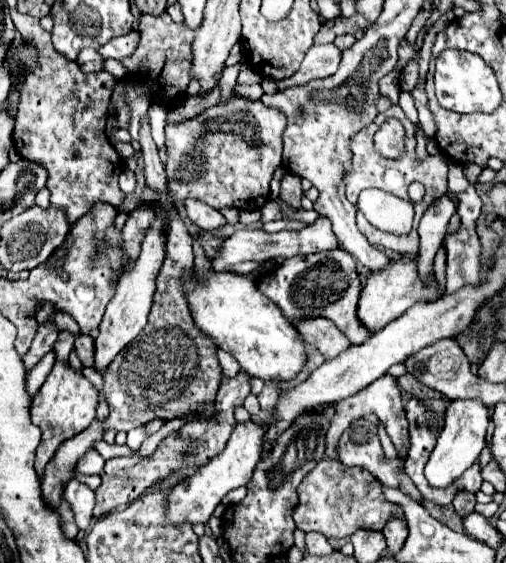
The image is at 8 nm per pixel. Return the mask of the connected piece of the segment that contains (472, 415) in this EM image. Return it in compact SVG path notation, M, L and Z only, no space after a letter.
M467 398L467 400L451 400L447 414L445 414L445 428L437 440L435 450L431 452L427 464L425 464L425 476L433 488L445 488L449 486L455 478L459 478L481 454L483 444L485 444L485 430L487 430L487 420L489 410L485 404L477 398Z

